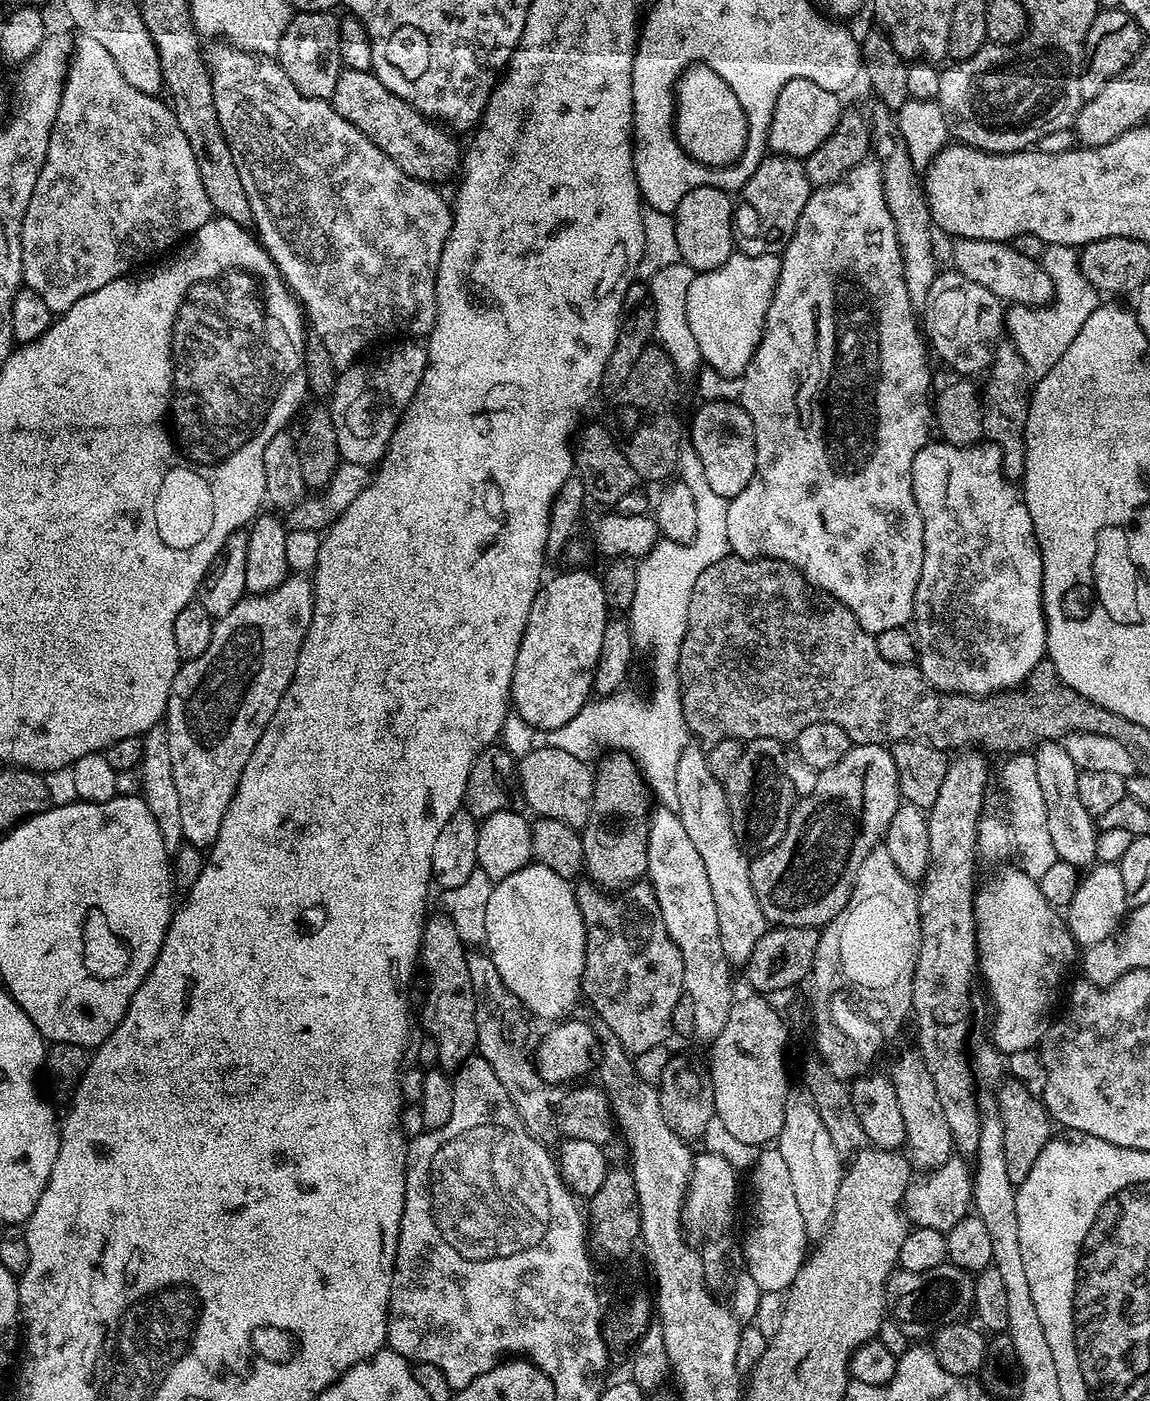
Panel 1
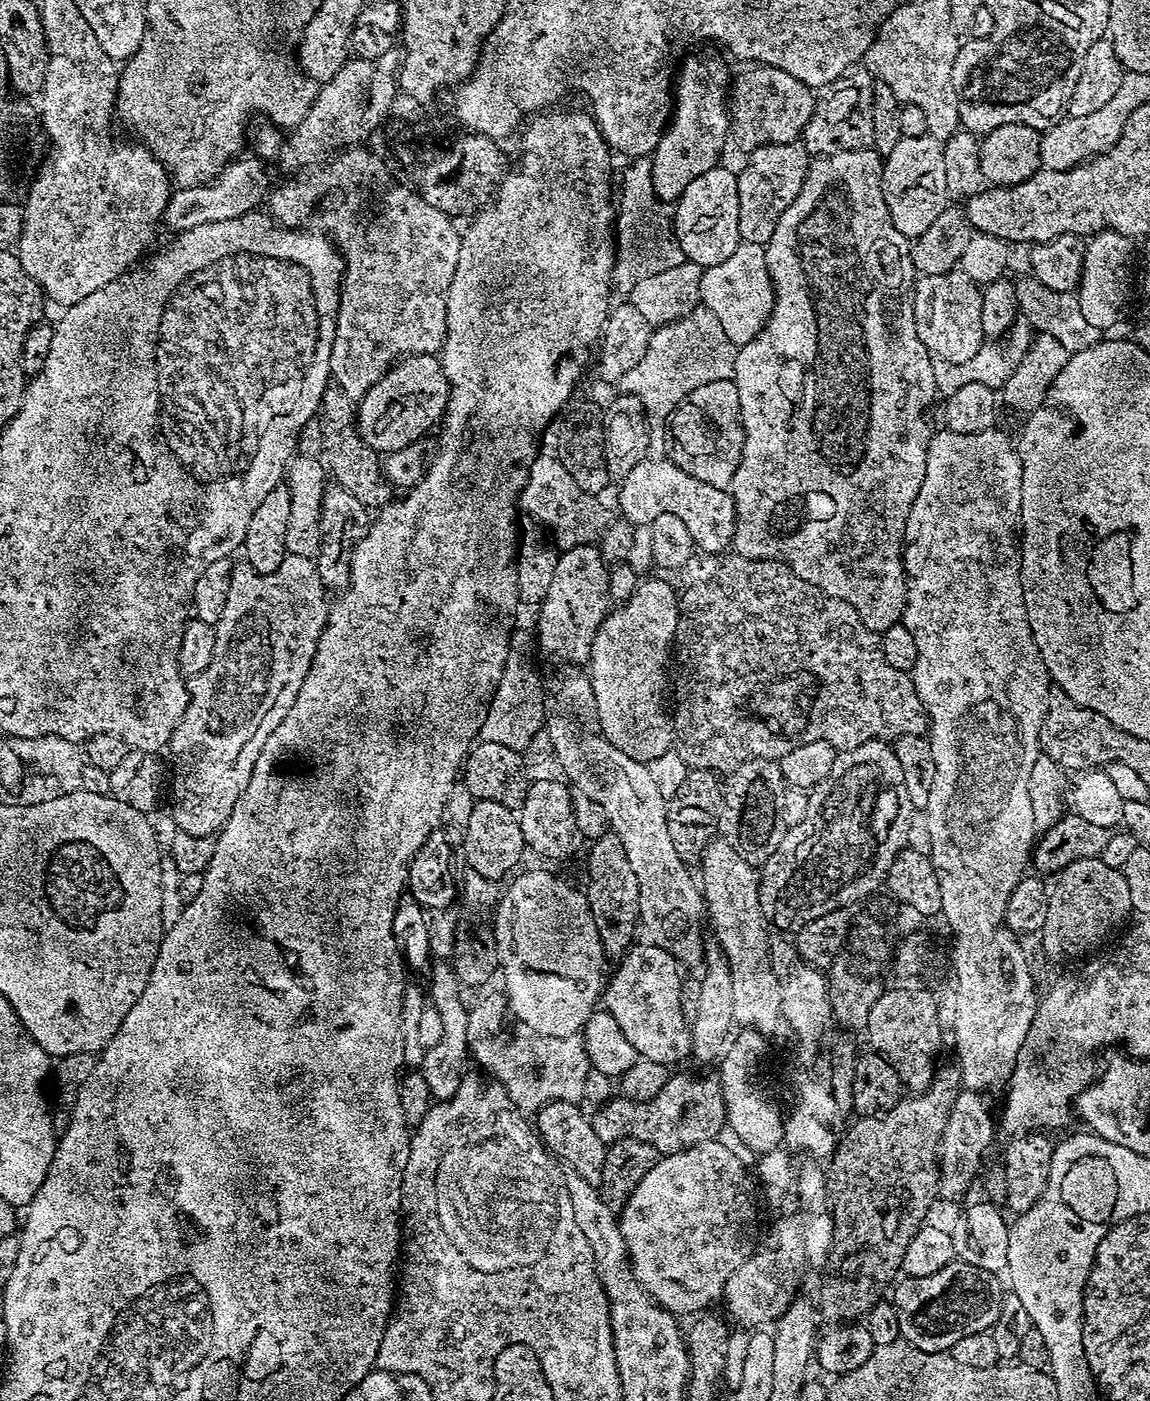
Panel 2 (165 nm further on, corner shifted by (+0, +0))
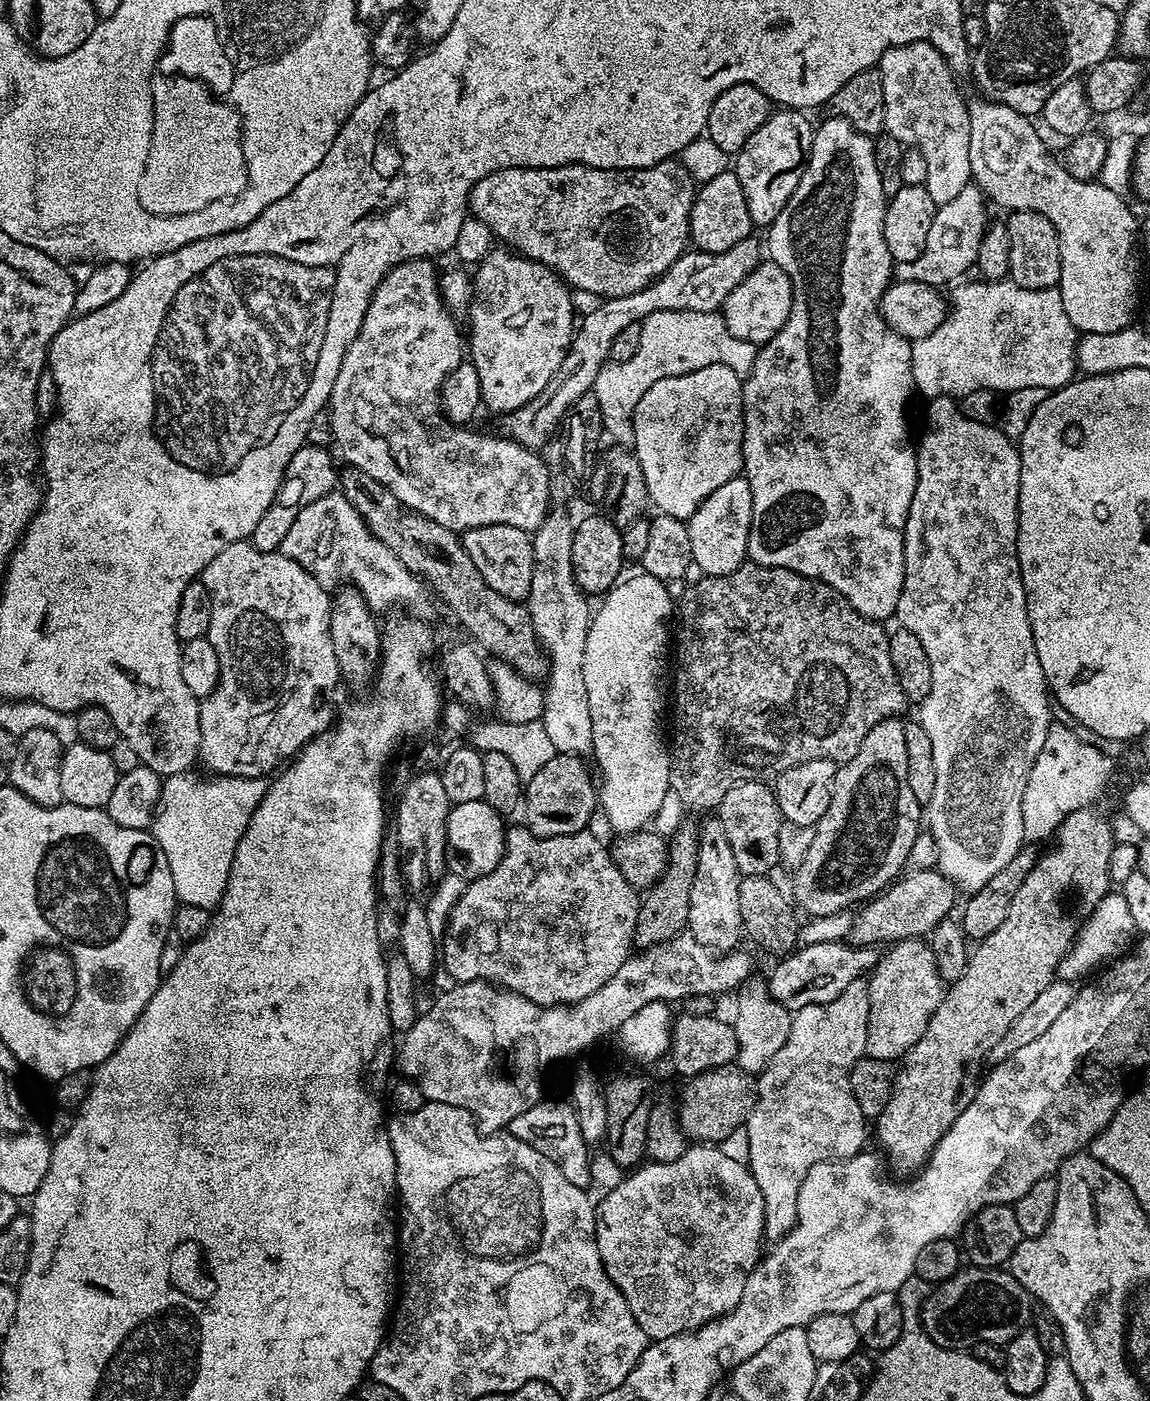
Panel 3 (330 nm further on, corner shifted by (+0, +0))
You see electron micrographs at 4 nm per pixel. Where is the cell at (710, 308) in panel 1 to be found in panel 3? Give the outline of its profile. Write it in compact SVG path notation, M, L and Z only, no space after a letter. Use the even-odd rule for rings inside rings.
M764 260L730 292L722 315L732 336L762 346L785 324L792 302L793 288L789 276L776 263Z

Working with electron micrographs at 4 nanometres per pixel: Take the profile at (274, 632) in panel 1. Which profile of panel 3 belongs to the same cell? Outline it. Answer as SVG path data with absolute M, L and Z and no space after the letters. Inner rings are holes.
M239 540L230 546L226 546L226 550L222 550L222 554L218 554L218 558L214 558L211 568L207 569L206 576L210 581L208 593L212 603L210 630L207 637L214 646L215 652L218 653L220 677L218 678L216 689L205 700L200 701L200 755L198 760L201 765L204 763L209 768L209 770L207 769L209 773L217 776L255 776L264 778L269 775L267 772L273 771L272 773L275 773L281 765L291 761L305 744L309 744L315 736L327 731L330 726L327 710L320 708L320 699L336 683L339 682L340 684L342 680L338 670L338 658L334 658L334 642L330 642L332 596L329 589L322 587L318 582L318 578L314 578L309 572L302 570L302 566L298 566L298 562L286 558L279 550L275 552L258 550L248 540Z

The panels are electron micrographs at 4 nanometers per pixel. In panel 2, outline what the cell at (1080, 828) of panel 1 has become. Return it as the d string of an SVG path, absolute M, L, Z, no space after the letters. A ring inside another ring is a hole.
M1100 858L1078 859L1070 863L1059 875L1056 888L1049 893L1046 922L1040 931L1045 952L1058 960L1064 956L1076 956L1100 945L1108 934L1114 931L1128 916L1131 917L1132 903L1130 888L1126 885L1121 869L1110 867Z

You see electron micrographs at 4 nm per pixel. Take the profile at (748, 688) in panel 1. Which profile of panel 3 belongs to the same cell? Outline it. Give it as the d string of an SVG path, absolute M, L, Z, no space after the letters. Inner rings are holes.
M745 562L740 568L725 576L707 576L688 592L684 601L679 601L678 618L680 629L674 632L674 676L676 672L676 737L670 740L672 769L670 770L669 789L677 793L684 803L685 809L712 808L719 809L722 798L734 790L742 782L759 780L771 781L781 776L790 766L798 766L811 760L835 760L842 766L854 754L858 754L858 746L878 726L878 722L903 717L904 711L910 708L910 701L904 697L902 685L898 682L898 674L894 674L894 666L890 662L889 633L884 632L883 623L868 620L838 590L826 586L821 580L811 580L809 576L798 574L785 568L767 568L761 564Z

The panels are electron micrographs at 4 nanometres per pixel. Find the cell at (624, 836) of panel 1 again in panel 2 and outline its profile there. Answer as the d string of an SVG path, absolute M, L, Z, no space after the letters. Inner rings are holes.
M609 832L593 841L589 845L587 856L589 883L584 886L584 893L595 918L605 957L609 961L618 962L633 947L634 934L640 924L641 896L638 878L635 877L634 868L630 866L626 850L616 833Z

